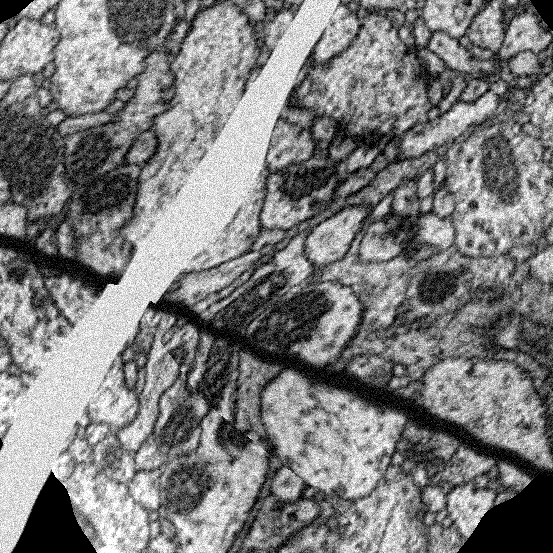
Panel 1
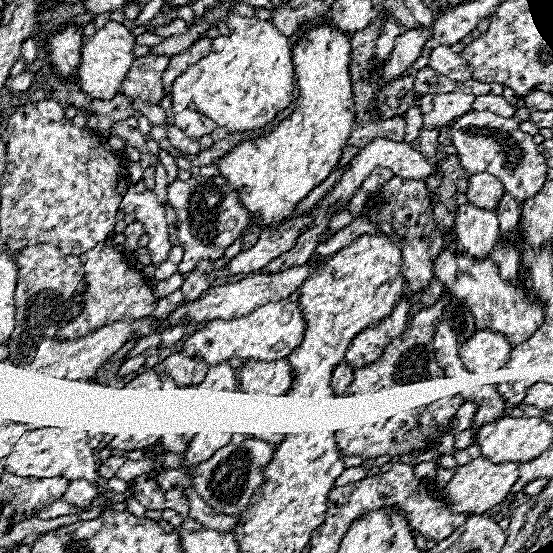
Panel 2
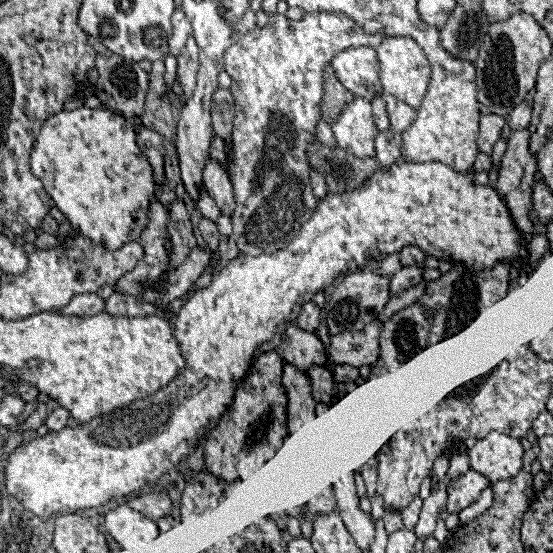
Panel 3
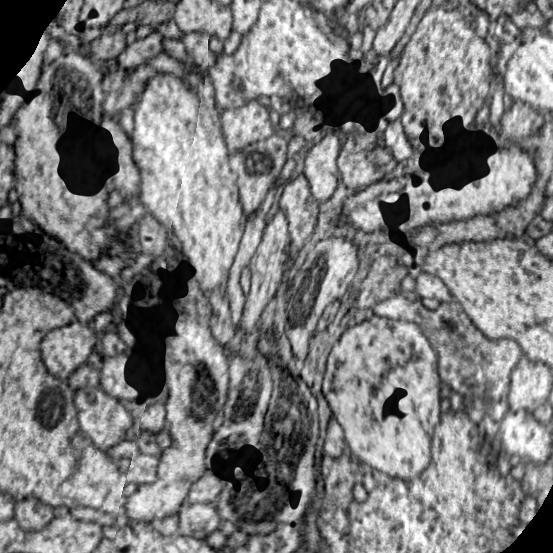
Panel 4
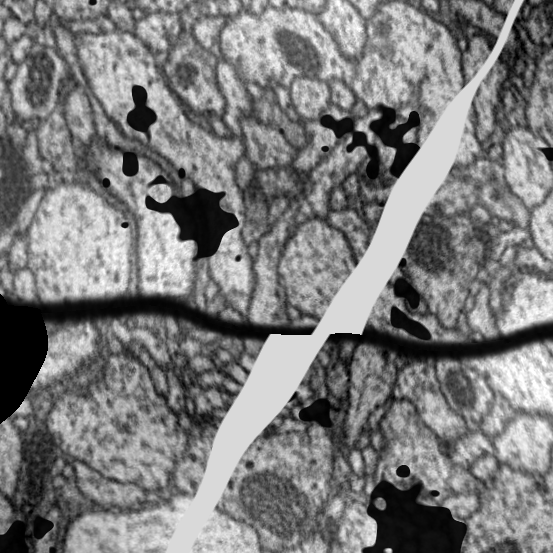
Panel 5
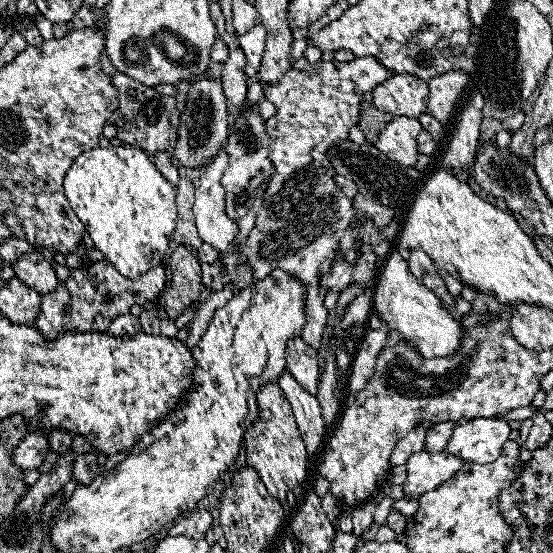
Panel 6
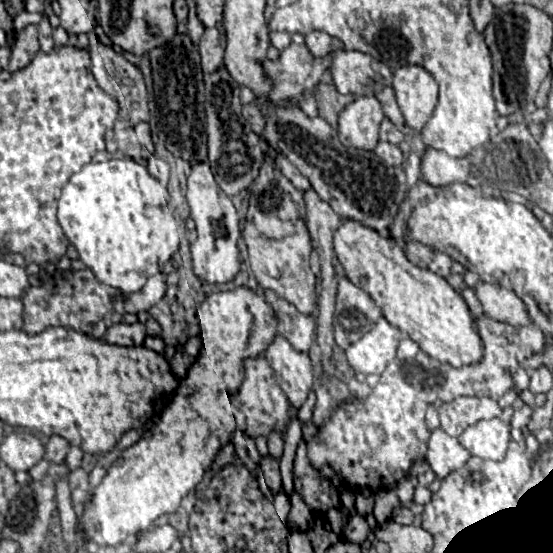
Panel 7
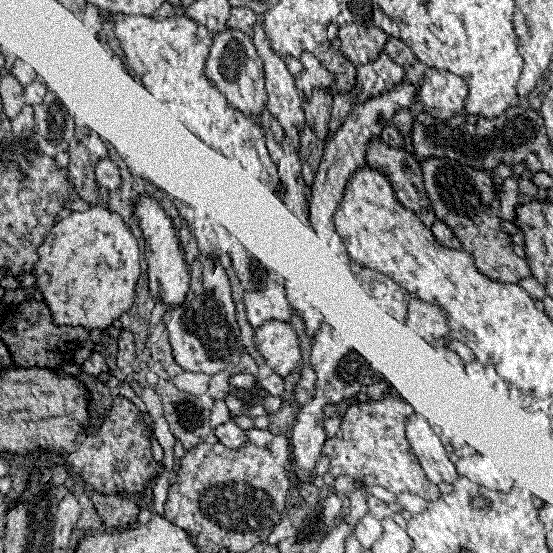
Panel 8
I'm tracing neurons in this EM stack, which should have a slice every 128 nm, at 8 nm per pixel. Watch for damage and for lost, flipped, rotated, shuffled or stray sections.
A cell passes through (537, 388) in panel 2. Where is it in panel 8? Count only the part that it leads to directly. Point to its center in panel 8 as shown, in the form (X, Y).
(540, 19)

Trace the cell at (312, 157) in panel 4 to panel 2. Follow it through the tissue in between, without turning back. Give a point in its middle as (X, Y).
(274, 242)

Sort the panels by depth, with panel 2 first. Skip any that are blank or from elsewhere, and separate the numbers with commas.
2, 5, 8, 1, 4, 7, 6, 3

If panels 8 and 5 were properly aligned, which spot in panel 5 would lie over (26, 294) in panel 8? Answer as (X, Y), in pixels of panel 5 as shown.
(25, 284)

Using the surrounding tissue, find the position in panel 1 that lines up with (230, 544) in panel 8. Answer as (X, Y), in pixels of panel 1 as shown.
(535, 158)

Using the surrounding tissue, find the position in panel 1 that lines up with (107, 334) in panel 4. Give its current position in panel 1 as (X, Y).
(41, 228)

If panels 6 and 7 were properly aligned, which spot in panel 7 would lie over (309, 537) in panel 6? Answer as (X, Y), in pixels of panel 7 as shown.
(325, 516)

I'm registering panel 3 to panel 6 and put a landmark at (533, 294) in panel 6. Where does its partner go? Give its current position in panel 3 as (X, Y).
(512, 268)

